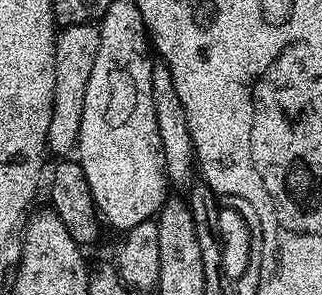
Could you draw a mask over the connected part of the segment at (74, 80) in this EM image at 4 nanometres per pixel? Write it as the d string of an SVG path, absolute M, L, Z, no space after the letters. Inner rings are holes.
M91 22L64 27L57 35L55 100L53 101L47 143L50 155L69 156L77 149L79 124L83 124L83 96L87 96L87 80L91 80L91 68L95 68L95 56L99 56L100 35L100 29Z

